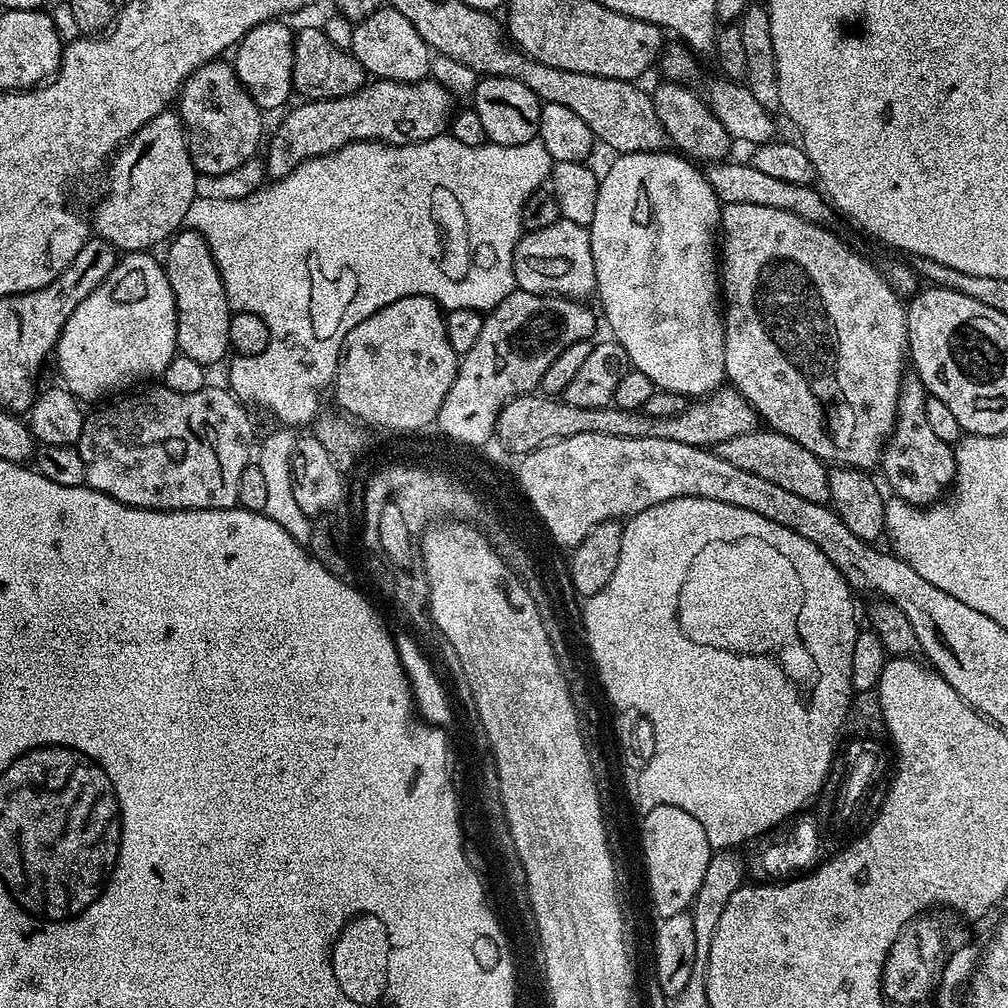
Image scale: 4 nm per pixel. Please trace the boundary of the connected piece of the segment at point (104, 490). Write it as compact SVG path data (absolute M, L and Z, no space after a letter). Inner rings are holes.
M144 386L139 390L129 391L119 398L109 399L99 406L93 407L96 409L85 415L80 441L75 445L75 448L82 454L82 466L86 466L84 484L110 498L114 498L118 502L122 502L126 506L145 508L146 510L169 512L170 510L186 510L187 508L237 507L238 481L242 479L242 470L250 463L248 451L252 448L252 420L248 417L249 409L224 386L221 386L221 388L205 386L202 390L194 390L194 394L178 394L174 390L163 386L152 387L156 386Z

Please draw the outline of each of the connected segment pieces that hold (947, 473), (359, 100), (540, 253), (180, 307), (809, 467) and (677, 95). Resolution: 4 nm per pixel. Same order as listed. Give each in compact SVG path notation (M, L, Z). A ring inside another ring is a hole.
M905 375L898 394L896 425L884 442L878 465L879 471L884 471L885 482L892 487L891 495L897 500L917 506L937 503L953 487L956 479L956 454L953 445L942 442L942 438L935 436L930 422L926 422L928 397L928 391L924 389L919 376Z
M425 78L418 82L373 79L365 83L364 87L358 89L354 95L346 98L300 102L300 105L277 126L272 141L271 136L267 141L269 174L272 178L285 176L302 161L323 156L326 152L337 152L342 146L352 144L356 140L378 140L385 145L417 144L435 136L445 135L454 119L452 96L438 81L432 79Z
M561 218L544 230L524 232L514 250L514 278L517 289L521 292L533 292L543 296L567 296L569 298L588 298L596 292L596 271L592 253L592 233L578 222Z
M177 232L171 237L167 248L168 257L163 257L162 263L164 273L168 275L170 290L174 290L176 299L176 346L179 355L194 358L194 362L211 366L230 352L230 324L234 313L228 305L222 274L214 262L214 254L206 238L202 238L196 232Z
M757 428L753 432L736 435L716 445L714 451L730 465L740 470L747 470L758 478L769 479L770 482L785 487L790 493L796 493L800 498L819 504L829 501L828 470L825 463L810 450L806 450L800 443L794 442L781 432Z
M660 82L656 89L651 89L654 110L658 110L658 118L666 130L668 140L676 143L677 145L673 145L694 162L704 160L705 165L710 165L727 161L728 151L734 147L732 137L712 113L707 99L703 95L691 92L688 87L689 85L684 82Z

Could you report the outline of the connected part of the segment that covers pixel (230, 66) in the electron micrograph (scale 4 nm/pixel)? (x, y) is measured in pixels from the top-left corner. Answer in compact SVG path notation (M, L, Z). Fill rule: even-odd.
M217 58L206 62L180 87L178 115L188 133L192 165L201 177L228 176L238 171L259 148L261 151L265 139L265 113L242 86L235 63L226 61Z

